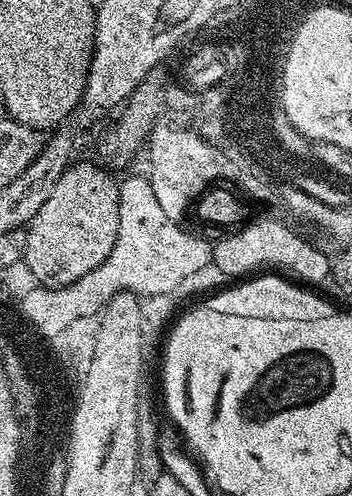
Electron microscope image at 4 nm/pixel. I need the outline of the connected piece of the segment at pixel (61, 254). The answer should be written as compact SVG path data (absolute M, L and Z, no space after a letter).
M75 161L64 171L48 200L25 227L24 266L38 277L39 283L65 284L88 276L104 264L116 242L120 225L119 179L98 162L82 161Z

